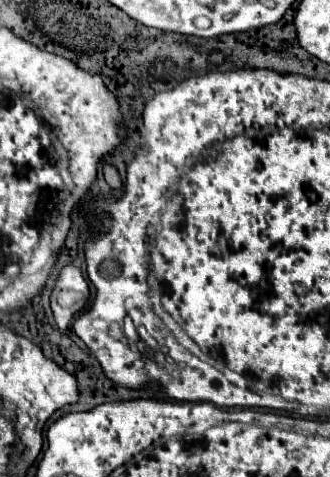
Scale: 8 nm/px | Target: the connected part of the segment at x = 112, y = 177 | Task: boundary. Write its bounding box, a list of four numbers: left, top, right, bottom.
[103,163,121,189]

